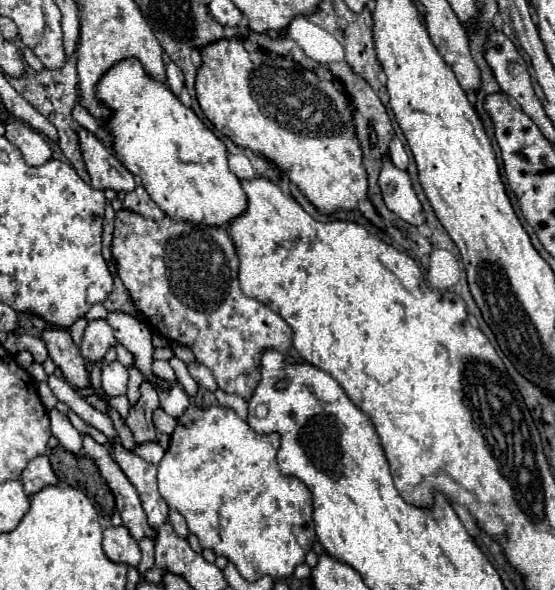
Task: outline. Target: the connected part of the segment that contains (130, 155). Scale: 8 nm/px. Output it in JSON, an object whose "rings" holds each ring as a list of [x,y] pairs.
{"rings":[[[124,59],[104,73],[96,97],[112,109],[110,121],[102,125],[114,133],[116,157],[142,179],[148,195],[168,217],[228,227],[246,211],[248,199],[240,179],[228,169],[224,143],[164,83],[148,77],[138,59]]]}

